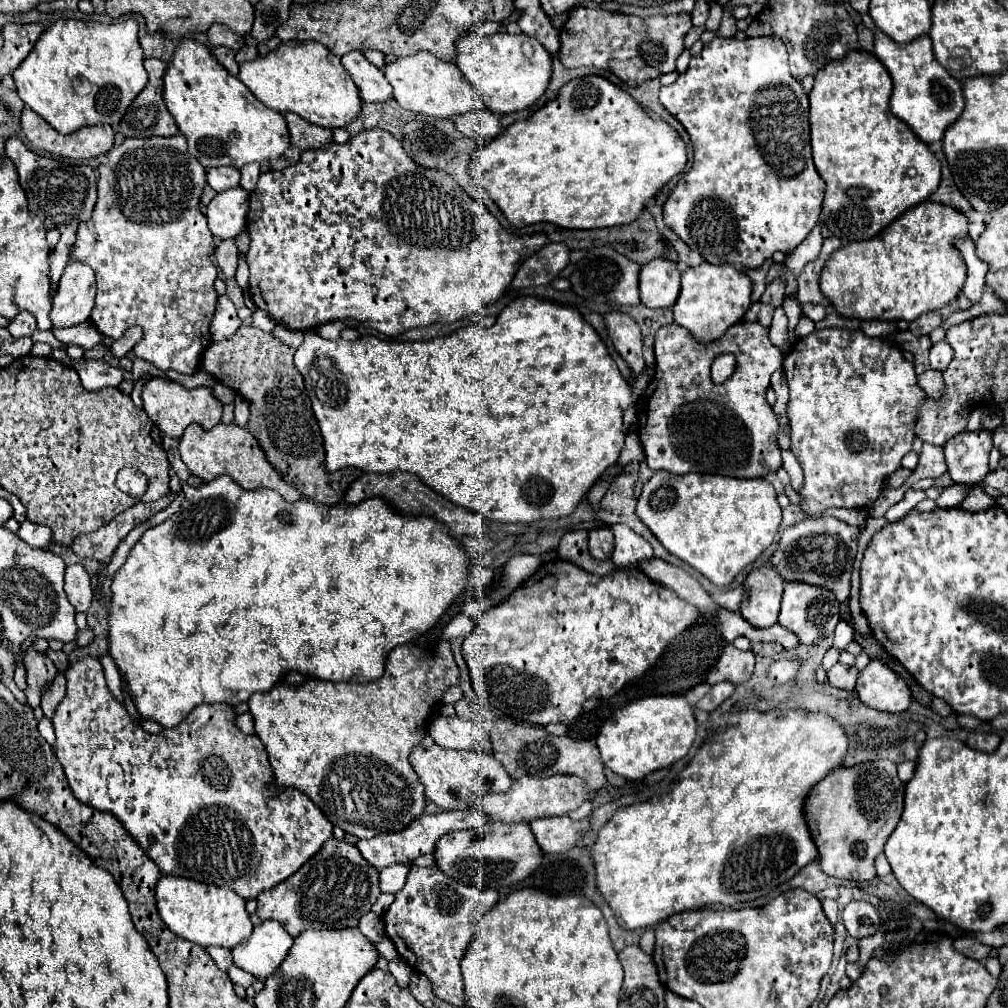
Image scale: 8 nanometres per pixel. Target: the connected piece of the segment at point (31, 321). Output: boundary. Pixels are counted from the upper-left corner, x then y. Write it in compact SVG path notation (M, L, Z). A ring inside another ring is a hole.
M28 310L18 312L16 318L12 318L10 324L8 324L8 332L10 332L14 338L32 336L34 330L36 330L36 318L34 318L32 312L28 312Z

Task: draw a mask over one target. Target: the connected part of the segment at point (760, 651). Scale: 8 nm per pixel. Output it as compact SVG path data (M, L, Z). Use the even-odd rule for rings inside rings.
M756 642L750 646L750 650L758 656L766 656L766 658L772 658L776 654L780 654L784 648L780 644L774 644L774 642Z

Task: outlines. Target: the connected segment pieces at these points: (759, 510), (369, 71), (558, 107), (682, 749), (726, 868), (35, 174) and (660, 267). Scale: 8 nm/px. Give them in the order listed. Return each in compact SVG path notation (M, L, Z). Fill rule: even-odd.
M658 470L644 486L636 504L636 516L652 530L652 534L664 544L682 562L690 564L702 572L716 586L728 586L738 572L752 564L774 540L782 508L778 506L776 492L768 480L762 478L730 478L730 476L712 476L712 474L670 474Z
M360 50L344 54L342 64L358 86L364 102L384 102L392 98L392 86L388 84L384 72L370 64Z
M584 76L560 88L558 96L530 118L506 128L500 138L472 154L470 170L486 188L514 228L550 222L560 228L594 230L634 222L664 184L684 170L686 144L664 120L652 120L642 106L622 88L600 76Z
M644 696L636 698L608 718L596 736L604 766L626 780L642 780L658 768L672 766L684 758L696 738L694 708L684 696Z
M772 710L768 714L760 712L736 712L728 718L726 728L722 732L716 732L708 738L708 742L698 750L694 760L686 766L686 770L680 774L678 784L664 796L654 796L646 802L636 802L630 806L620 808L612 820L600 830L598 840L592 846L592 862L596 868L596 886L602 892L604 900L612 908L612 912L620 918L622 928L646 928L646 926L656 926L660 920L670 918L676 912L686 912L686 910L698 910L710 904L724 904L732 906L738 902L748 902L760 896L766 896L770 890L776 886L788 882L796 872L800 872L806 864L816 860L816 846L812 846L812 838L808 834L806 822L804 822L804 812L802 804L808 794L808 790L824 778L832 768L840 766L844 760L844 754L848 750L848 736L840 726L836 726L834 718L828 718L828 714L820 712L806 712L806 710ZM720 744L720 752L712 752L712 746Z
M8 138L6 156L14 162L16 172L20 176L20 186L26 192L28 208L32 214L36 214L46 228L58 228L60 230L60 242L50 254L50 296L58 290L58 280L68 264L68 250L74 242L76 226L90 218L94 204L96 204L96 172L90 166L84 164L66 164L56 158L40 156L24 146L20 138Z
M656 258L640 270L640 302L648 308L670 308L680 292L676 262Z

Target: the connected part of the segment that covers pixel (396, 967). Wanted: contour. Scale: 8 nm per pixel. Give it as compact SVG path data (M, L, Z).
M396 958L396 960L392 960L392 962L390 962L390 972L392 972L392 976L396 978L396 982L398 982L400 988L408 986L410 976L412 976L412 970L408 970L404 958Z

